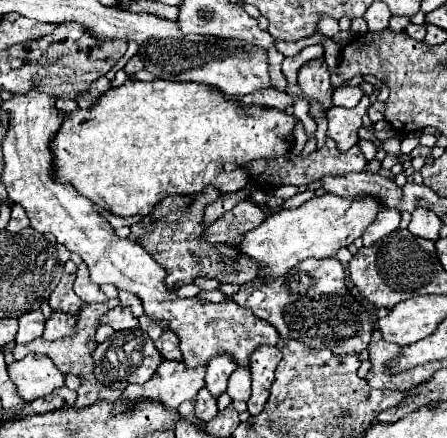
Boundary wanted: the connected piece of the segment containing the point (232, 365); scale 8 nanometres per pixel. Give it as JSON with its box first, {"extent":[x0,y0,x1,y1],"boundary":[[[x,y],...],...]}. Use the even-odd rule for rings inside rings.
{"extent":[206,353,238,397],"boundary":[[[220,353],[208,361],[208,373],[206,373],[206,389],[218,397],[226,391],[230,375],[238,369],[238,361],[232,359],[230,353]]]}

